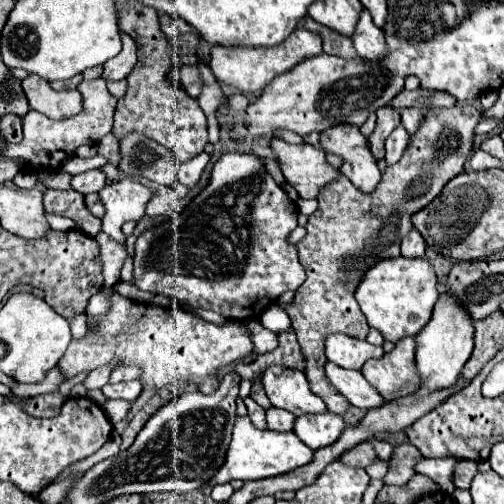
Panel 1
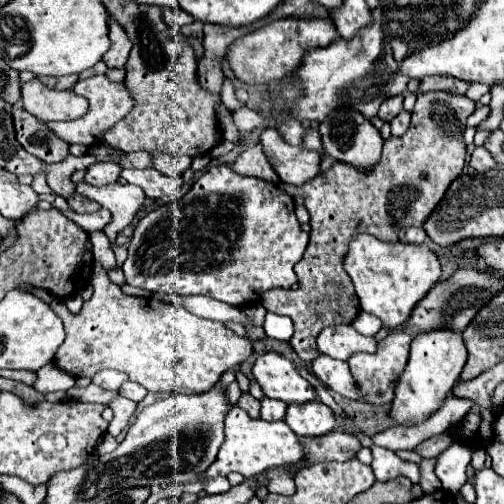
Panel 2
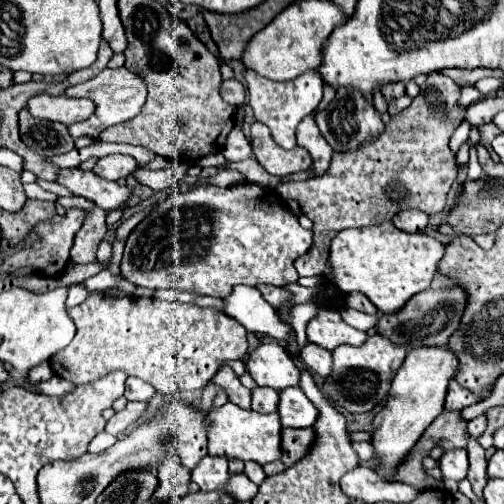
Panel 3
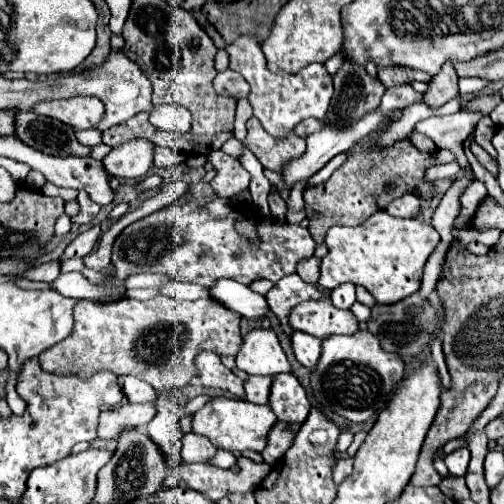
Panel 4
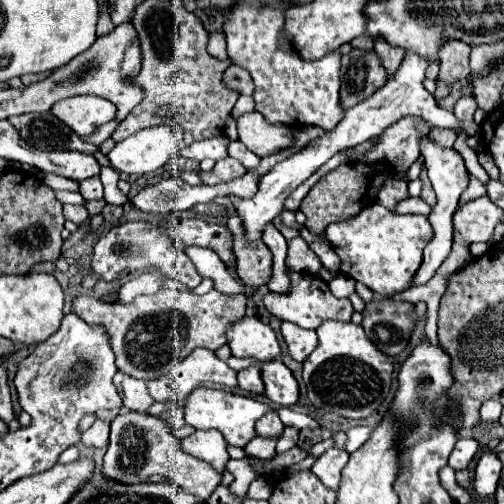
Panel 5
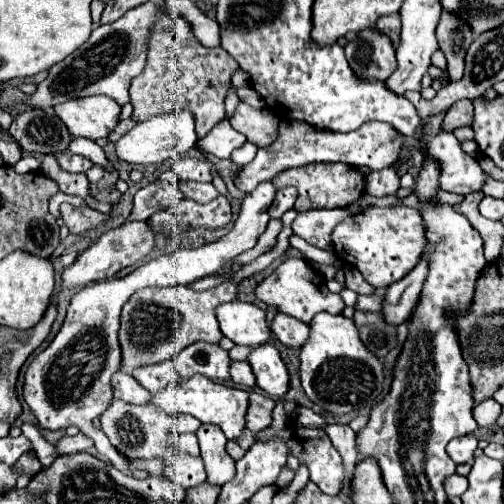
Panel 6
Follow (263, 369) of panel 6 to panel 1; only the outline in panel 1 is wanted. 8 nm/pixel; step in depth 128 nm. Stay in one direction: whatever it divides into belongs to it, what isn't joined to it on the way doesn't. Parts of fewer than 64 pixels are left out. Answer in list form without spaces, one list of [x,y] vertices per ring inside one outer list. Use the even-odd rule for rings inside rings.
[[[324,412],[322,416],[300,416],[296,420],[294,432],[308,448],[320,450],[334,444],[344,428],[346,422],[342,420],[342,416],[332,416],[332,412]]]

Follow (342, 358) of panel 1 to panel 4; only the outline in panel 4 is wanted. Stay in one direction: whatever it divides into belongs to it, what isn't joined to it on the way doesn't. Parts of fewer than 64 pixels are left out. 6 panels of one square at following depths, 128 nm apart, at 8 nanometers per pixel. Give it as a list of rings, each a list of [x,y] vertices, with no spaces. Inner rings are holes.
[[[330,298],[308,300],[298,304],[290,314],[290,324],[294,330],[312,334],[320,340],[334,334],[358,332],[358,322],[352,316],[352,312],[334,308]]]

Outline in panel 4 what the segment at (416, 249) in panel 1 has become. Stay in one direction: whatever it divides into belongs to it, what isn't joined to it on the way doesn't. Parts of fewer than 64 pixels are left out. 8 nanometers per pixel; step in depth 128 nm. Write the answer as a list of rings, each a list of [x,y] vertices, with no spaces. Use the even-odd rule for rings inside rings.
[[[404,196],[394,200],[386,210],[394,218],[418,218],[420,216],[420,200],[416,196]]]

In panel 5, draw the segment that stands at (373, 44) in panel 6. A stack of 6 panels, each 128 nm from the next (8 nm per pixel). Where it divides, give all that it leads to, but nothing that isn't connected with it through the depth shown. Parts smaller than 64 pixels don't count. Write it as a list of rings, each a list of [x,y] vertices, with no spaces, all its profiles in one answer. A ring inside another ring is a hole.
[[[352,48],[350,54],[342,56],[340,82],[340,106],[348,110],[384,86],[386,72],[380,68],[376,52]]]

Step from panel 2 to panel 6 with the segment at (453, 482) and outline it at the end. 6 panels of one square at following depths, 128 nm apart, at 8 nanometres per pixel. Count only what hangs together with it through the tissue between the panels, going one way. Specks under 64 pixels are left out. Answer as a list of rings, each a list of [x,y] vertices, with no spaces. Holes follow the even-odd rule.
[[[468,434],[468,436],[460,436],[450,440],[448,444],[448,454],[456,464],[466,464],[474,460],[474,450],[478,448],[478,438]]]

